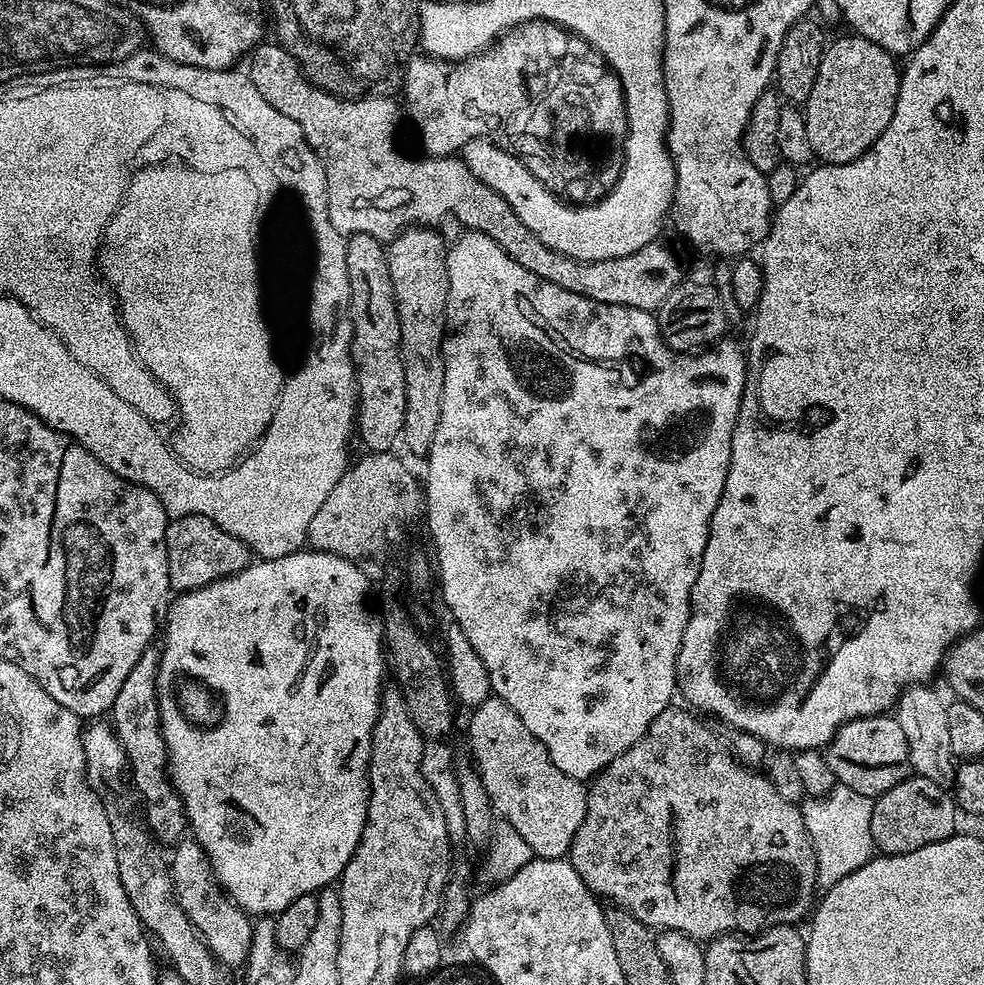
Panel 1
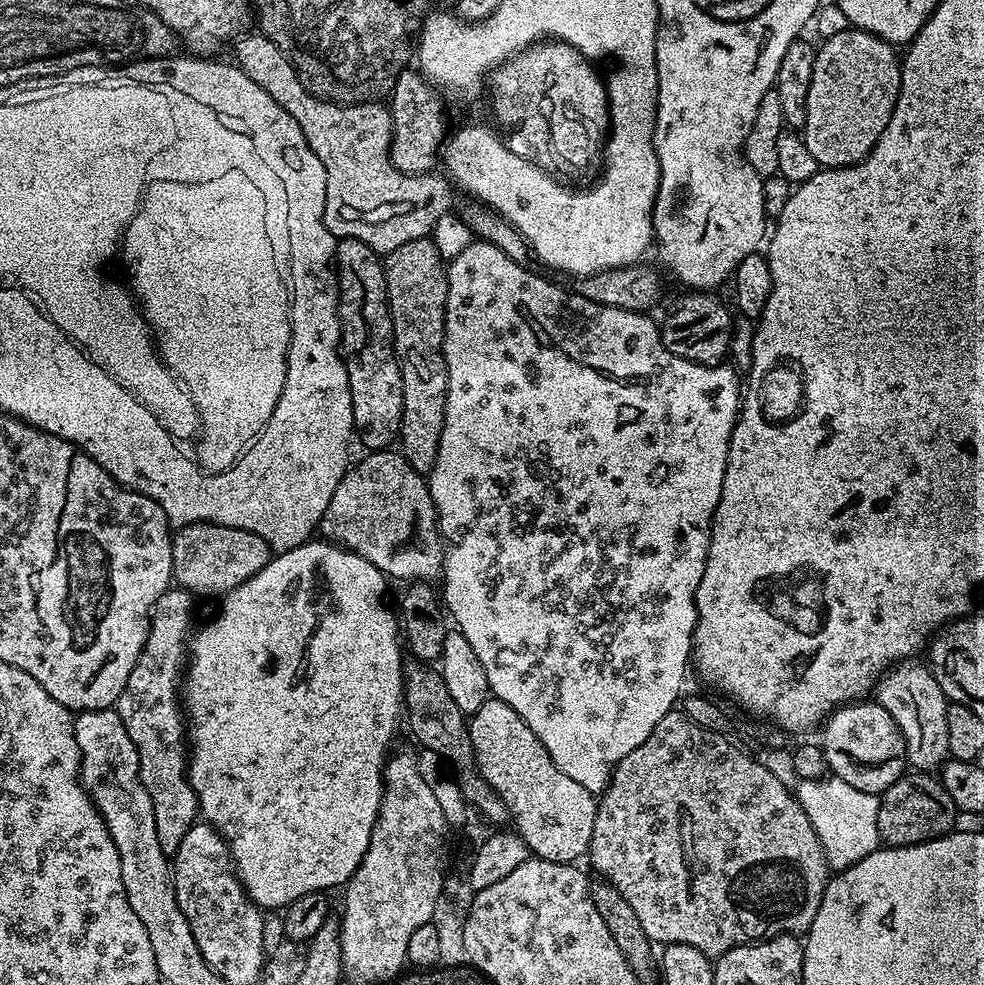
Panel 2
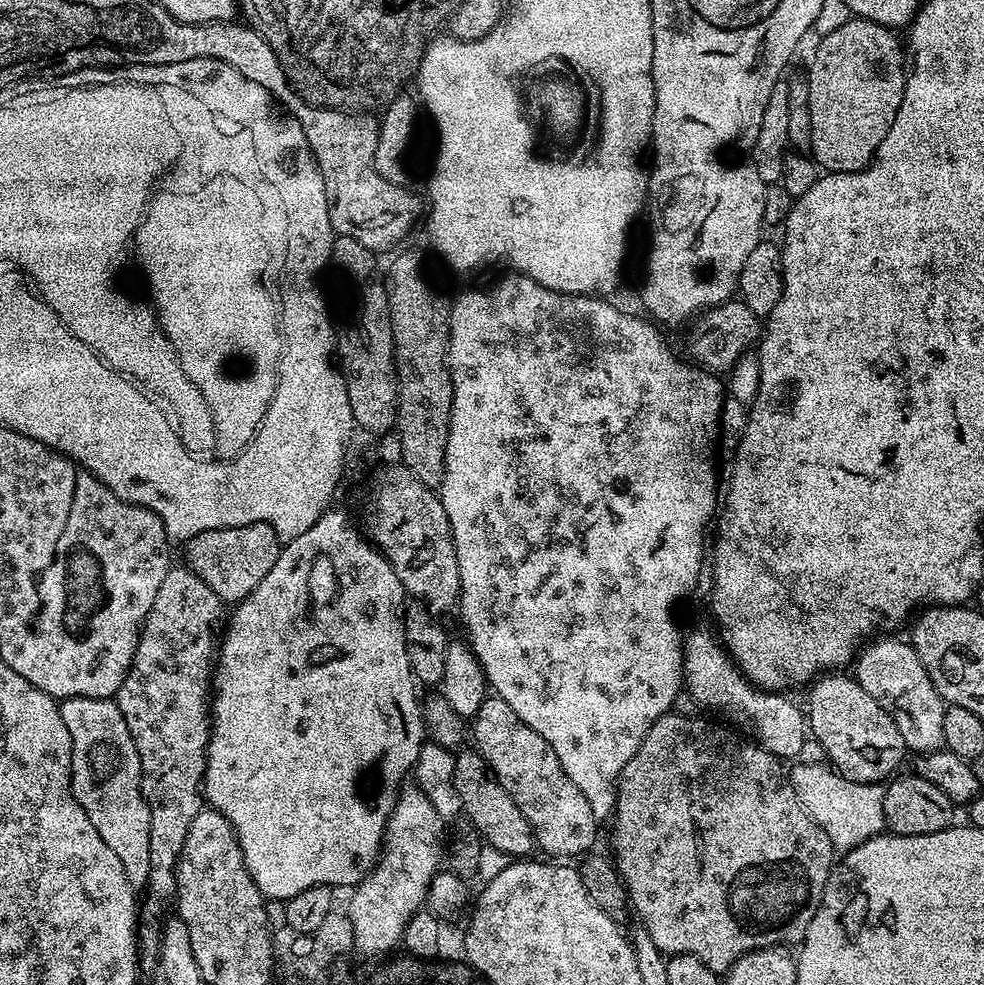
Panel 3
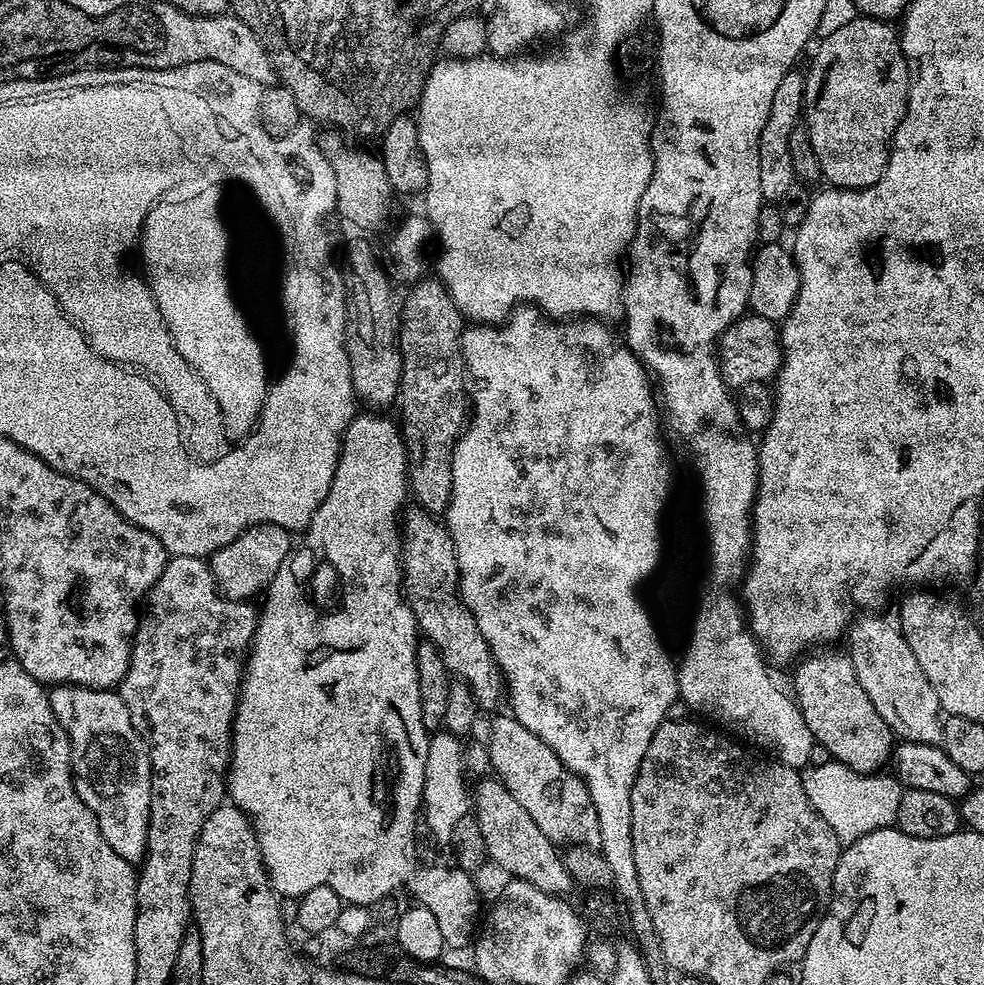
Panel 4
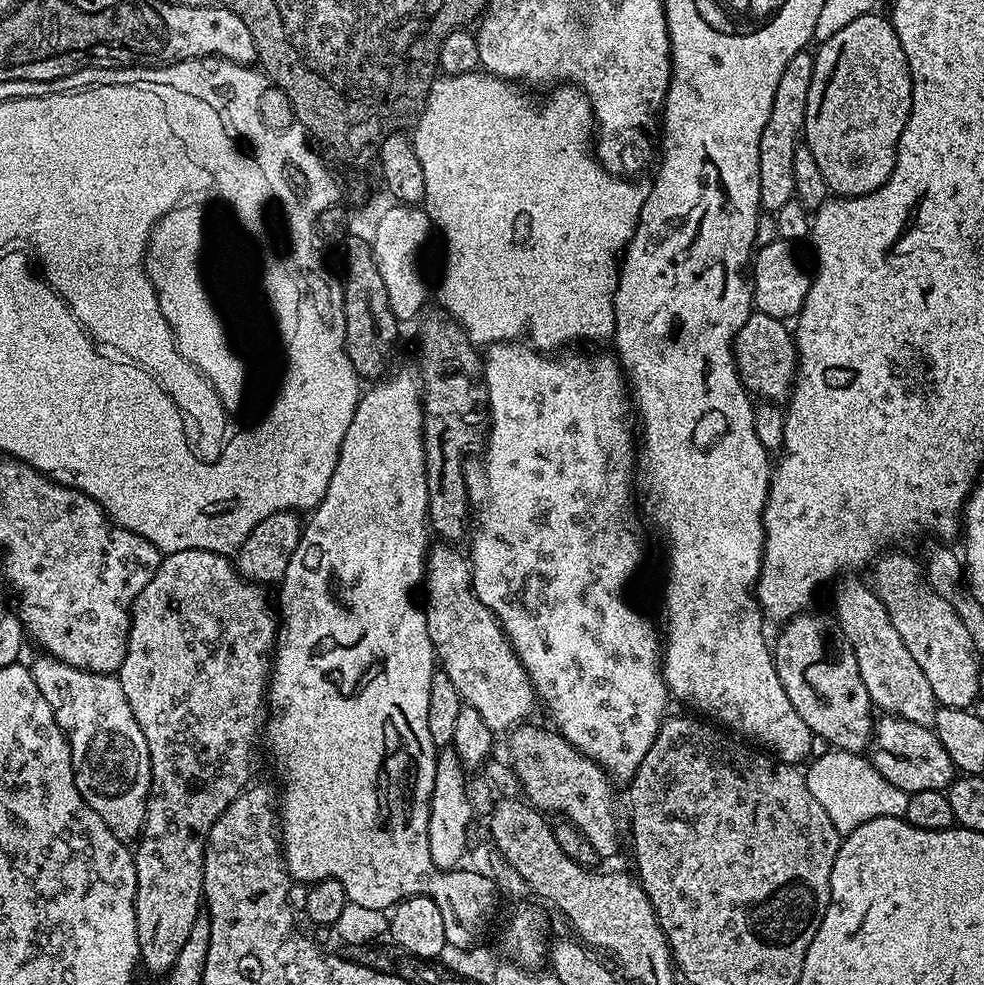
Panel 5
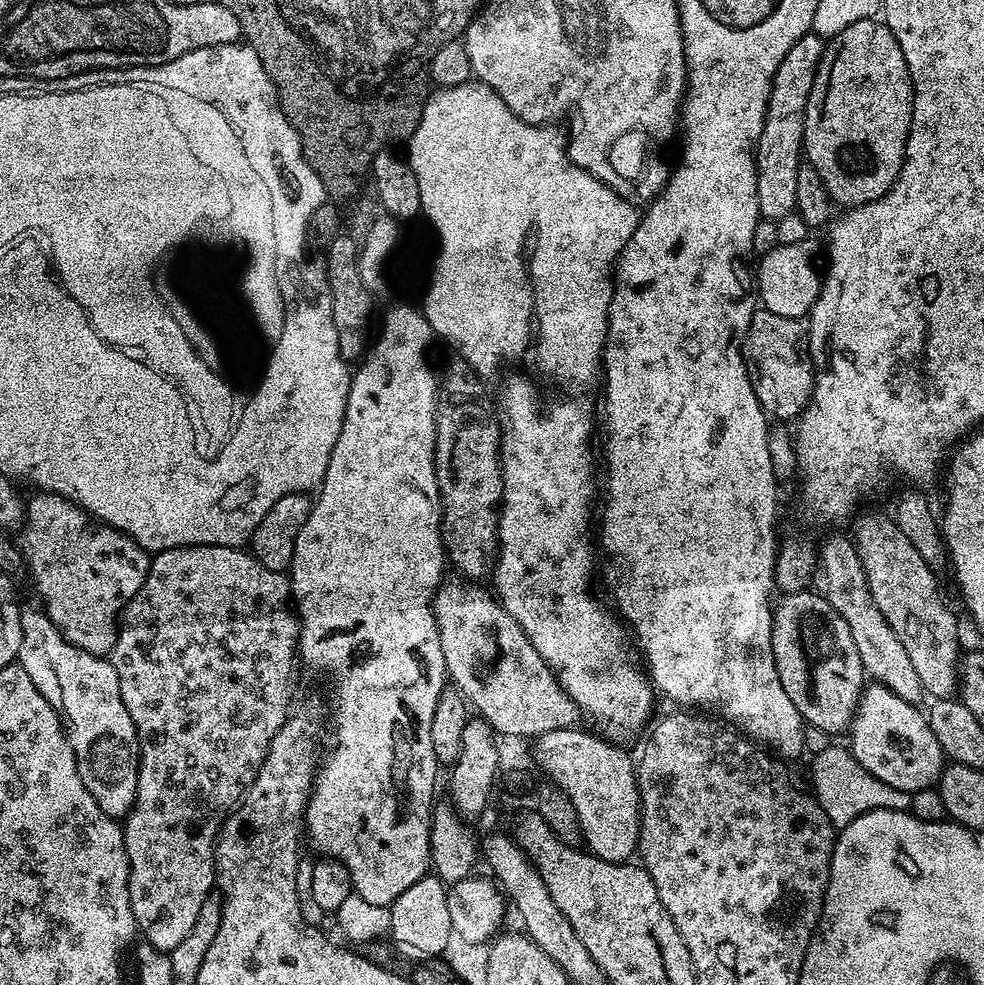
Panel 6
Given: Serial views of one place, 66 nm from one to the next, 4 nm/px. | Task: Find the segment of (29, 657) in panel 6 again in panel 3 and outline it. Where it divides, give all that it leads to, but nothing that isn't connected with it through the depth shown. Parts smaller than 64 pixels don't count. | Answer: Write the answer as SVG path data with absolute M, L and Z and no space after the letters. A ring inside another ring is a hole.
M75 696L59 701L59 706L62 722L66 722L66 730L70 730L74 798L82 810L86 810L86 818L90 818L90 826L98 830L102 842L106 842L106 846L118 854L118 862L122 862L122 870L126 870L126 878L130 883L134 886L147 885L150 878L150 806L140 789L138 746L134 746L130 726L126 726L126 718L122 718L122 710L115 699Z

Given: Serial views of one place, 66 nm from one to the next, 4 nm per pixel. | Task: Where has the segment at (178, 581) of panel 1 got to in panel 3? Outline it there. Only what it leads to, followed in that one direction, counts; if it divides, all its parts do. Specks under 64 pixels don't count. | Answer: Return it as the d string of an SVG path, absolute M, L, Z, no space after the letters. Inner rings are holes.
M251 524L222 530L206 530L193 540L187 541L183 563L191 572L198 574L221 602L235 606L249 596L270 574L274 562L278 562L282 541L279 534L268 524Z

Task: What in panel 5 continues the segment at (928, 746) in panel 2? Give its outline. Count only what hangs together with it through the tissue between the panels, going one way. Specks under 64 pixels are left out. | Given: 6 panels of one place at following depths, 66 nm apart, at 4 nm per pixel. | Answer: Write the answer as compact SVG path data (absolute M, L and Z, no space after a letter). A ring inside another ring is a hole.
M848 574L835 581L834 620L844 637L852 644L854 658L858 658L858 674L862 674L862 682L872 703L881 713L900 716L906 722L927 728L934 722L938 707L934 690L930 690L926 674L922 674L918 662L914 662L910 650L906 650L906 642L898 638L898 630L894 630L894 622L890 622L886 606L882 606L875 591L869 585L867 588L856 576L859 575Z

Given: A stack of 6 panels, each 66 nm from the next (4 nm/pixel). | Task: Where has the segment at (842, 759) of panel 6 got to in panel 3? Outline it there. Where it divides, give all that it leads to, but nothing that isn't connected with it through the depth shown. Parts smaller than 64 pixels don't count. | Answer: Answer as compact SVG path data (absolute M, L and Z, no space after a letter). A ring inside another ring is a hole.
M796 762L793 765L788 772L788 780L794 786L794 794L798 794L798 802L802 802L806 814L810 814L810 818L824 831L826 838L830 838L833 849L857 848L862 842L885 831L883 783L850 782L850 778L841 776L827 763Z

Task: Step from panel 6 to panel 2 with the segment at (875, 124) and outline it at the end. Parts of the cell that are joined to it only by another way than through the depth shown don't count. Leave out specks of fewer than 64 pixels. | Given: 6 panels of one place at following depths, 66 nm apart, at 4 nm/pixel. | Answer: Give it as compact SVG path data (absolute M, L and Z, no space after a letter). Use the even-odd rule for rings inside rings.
M851 26L825 39L820 45L815 49L816 61L806 97L806 126L802 129L802 137L806 150L810 150L821 169L850 168L868 155L894 114L900 93L902 60L893 45L872 32L863 32L861 28Z

